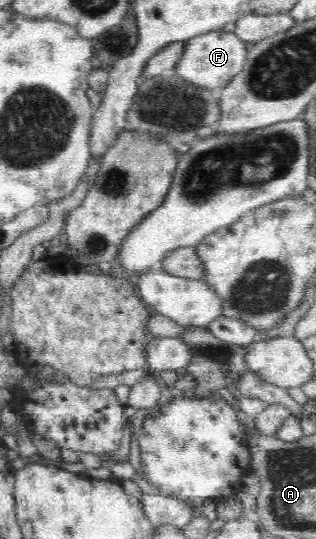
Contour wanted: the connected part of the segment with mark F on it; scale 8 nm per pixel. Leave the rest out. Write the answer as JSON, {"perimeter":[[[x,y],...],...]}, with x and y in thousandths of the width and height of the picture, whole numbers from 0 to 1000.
{"perimeter":[[[699,54],[658,58],[604,71],[589,80],[589,93],[563,111],[547,132],[589,152],[614,156],[633,167],[674,167],[680,161],[722,158],[741,139],[766,132],[782,108],[785,82],[756,72],[741,59]]]}

